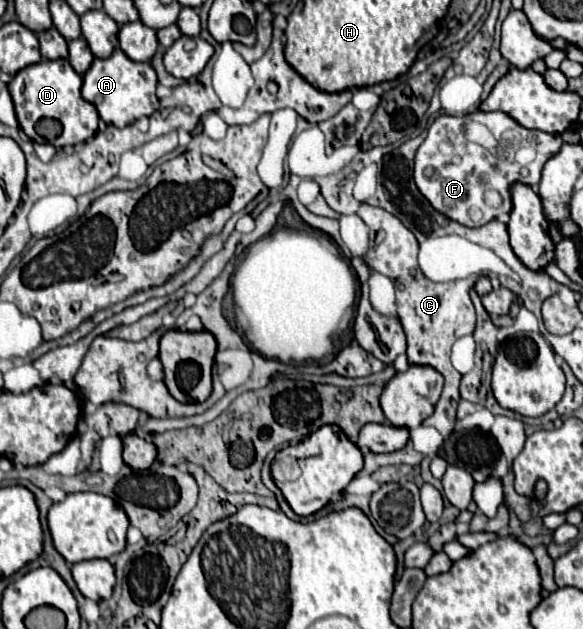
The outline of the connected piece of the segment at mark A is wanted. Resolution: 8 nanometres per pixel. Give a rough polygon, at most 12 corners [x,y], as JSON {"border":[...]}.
{"border":[[114,49],[84,73],[82,99],[126,127],[156,111],[156,71]]}

